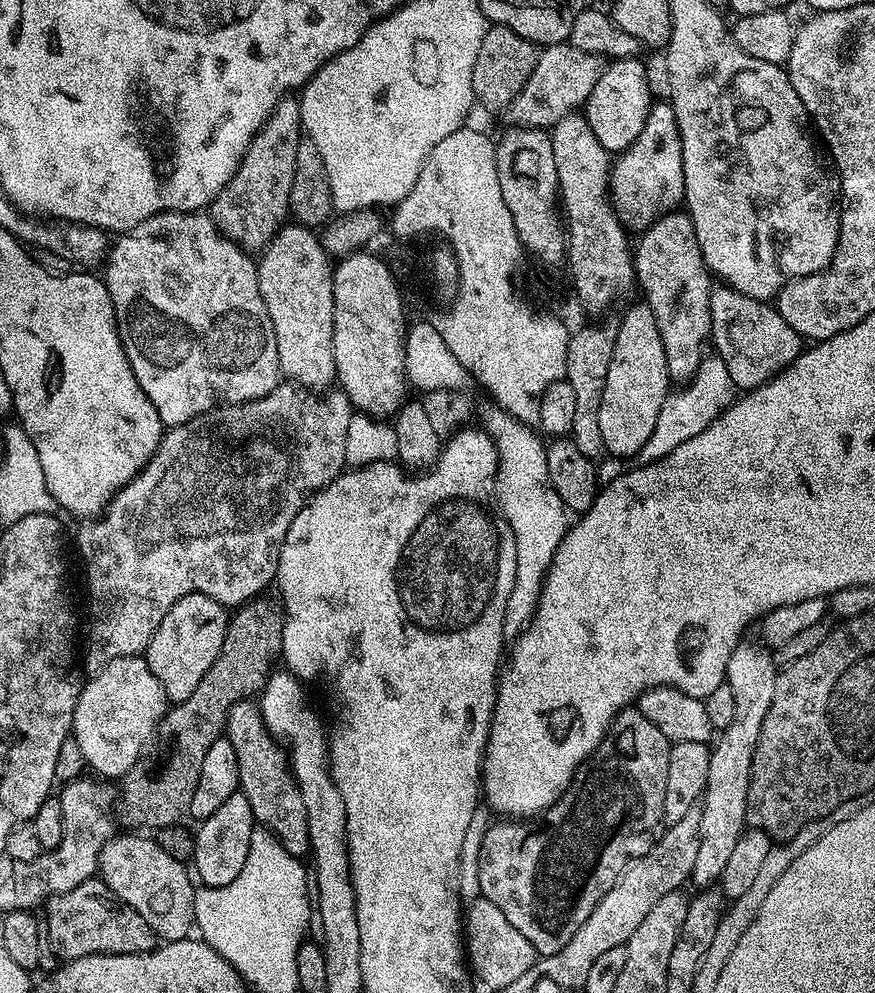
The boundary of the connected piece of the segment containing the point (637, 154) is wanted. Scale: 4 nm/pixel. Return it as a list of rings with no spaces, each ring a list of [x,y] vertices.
[[[653,103],[642,134],[611,161],[608,191],[616,217],[625,229],[636,231],[636,234],[651,228],[659,216],[673,211],[683,201],[682,134],[671,103]]]

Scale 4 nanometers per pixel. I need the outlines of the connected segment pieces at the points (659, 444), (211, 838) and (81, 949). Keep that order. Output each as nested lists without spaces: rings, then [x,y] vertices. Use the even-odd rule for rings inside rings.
[[[717,354],[705,355],[691,380],[677,388],[680,388],[677,392],[676,389],[669,391],[666,402],[662,402],[654,434],[650,434],[650,442],[646,442],[646,446],[642,446],[638,454],[641,461],[660,460],[666,454],[670,454],[674,446],[682,446],[686,438],[700,436],[702,430],[708,428],[710,422],[727,410],[734,399],[734,385],[730,373],[726,363]]]
[[[237,790],[210,814],[210,818],[201,821],[197,828],[199,830],[194,842],[194,866],[197,879],[200,878],[199,881],[209,888],[229,885],[242,872],[249,853],[250,838],[256,831],[250,802],[243,792]]]
[[[99,878],[82,882],[82,886],[74,886],[74,890],[66,890],[66,894],[52,897],[47,901],[47,908],[48,913],[42,916],[46,925],[46,944],[61,956],[61,961],[77,960],[94,954],[113,956],[151,952],[157,947],[158,938],[146,918],[142,918],[138,910],[121,904]]]

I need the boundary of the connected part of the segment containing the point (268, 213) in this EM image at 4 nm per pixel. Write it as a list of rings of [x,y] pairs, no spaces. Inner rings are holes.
[[[296,98],[282,99],[254,134],[230,182],[212,199],[210,215],[214,226],[218,226],[221,234],[230,238],[230,242],[237,244],[243,252],[263,252],[289,219],[290,186],[294,186],[294,166],[298,162],[300,139],[300,101]]]

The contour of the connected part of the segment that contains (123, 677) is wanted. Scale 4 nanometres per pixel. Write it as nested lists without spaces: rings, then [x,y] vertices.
[[[140,654],[111,660],[95,674],[97,676],[89,684],[85,683],[81,687],[78,706],[74,710],[72,736],[75,737],[81,748],[85,765],[89,769],[92,767],[97,772],[93,772],[97,777],[113,776],[113,778],[119,778],[142,759],[145,755],[144,747],[151,742],[152,735],[154,737],[157,735],[160,722],[164,719],[166,711],[166,697],[158,678],[154,678],[147,659]]]

